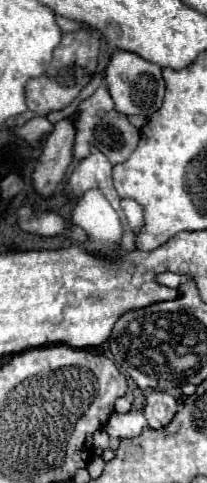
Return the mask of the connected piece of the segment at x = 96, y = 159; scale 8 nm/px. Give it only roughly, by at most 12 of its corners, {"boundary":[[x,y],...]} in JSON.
{"boundary":[[91,150],[71,174],[67,192],[81,196],[101,188],[115,210],[121,210],[119,194],[111,182],[105,154]]}

